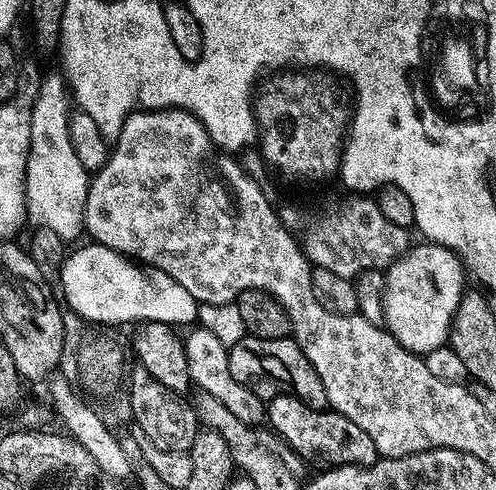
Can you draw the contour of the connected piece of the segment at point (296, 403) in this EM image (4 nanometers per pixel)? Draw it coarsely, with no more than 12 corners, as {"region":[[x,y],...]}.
{"region":[[285,394],[267,401],[271,431],[305,462],[368,468],[366,430]]}

